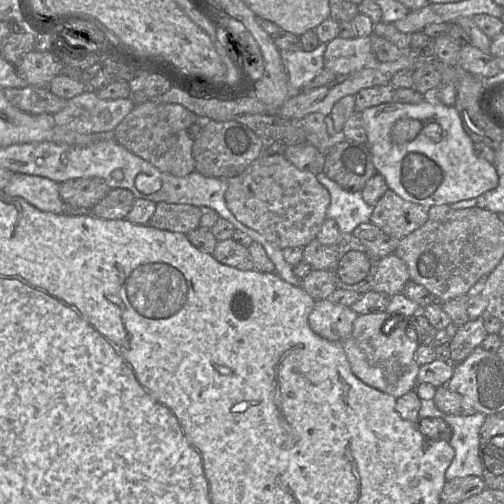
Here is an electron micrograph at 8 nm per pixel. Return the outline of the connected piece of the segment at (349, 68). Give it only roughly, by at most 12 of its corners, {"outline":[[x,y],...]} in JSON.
{"outline":[[371,37],[327,43],[323,64],[349,74],[381,63]]}

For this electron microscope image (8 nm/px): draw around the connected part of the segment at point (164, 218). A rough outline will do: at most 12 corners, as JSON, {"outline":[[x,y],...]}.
{"outline":[[159,202],[150,227],[188,234],[200,227],[201,210]]}

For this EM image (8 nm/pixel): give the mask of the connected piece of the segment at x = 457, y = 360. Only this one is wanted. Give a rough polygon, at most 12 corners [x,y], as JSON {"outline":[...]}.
{"outline":[[482,317],[457,328],[450,362],[462,363],[487,335]]}

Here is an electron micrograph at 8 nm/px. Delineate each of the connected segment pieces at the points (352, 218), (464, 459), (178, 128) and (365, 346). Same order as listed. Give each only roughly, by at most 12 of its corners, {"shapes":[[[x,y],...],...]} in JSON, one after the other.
{"shapes":[[[323,172],[330,194],[327,218],[342,236],[370,221],[373,207],[361,192],[344,190]],[[421,399],[419,418],[440,417],[452,428],[455,451],[446,480],[482,477],[480,429],[486,415],[441,412]],[[145,101],[111,136],[162,172],[195,170],[179,104]],[[360,314],[342,342],[354,375],[396,399],[415,389],[408,318]]]}

